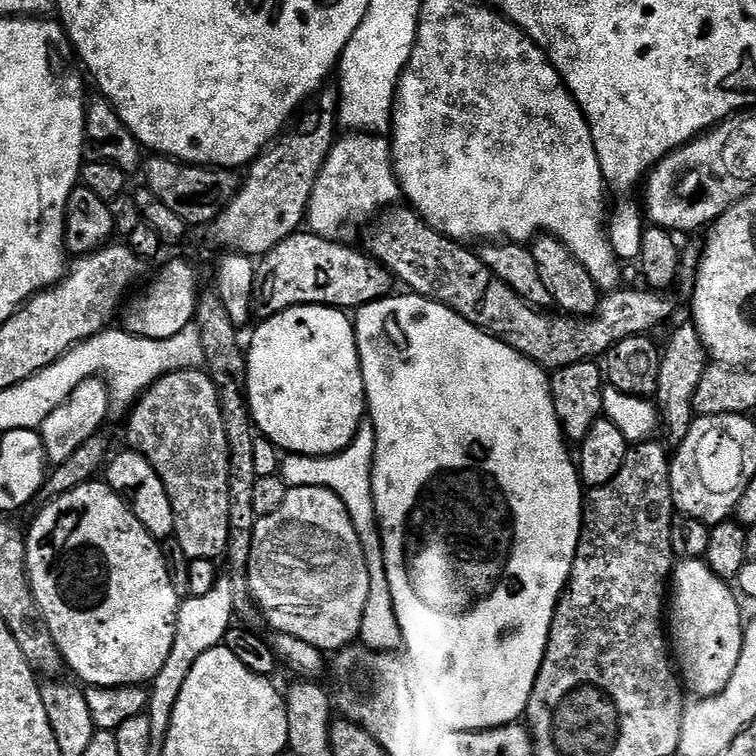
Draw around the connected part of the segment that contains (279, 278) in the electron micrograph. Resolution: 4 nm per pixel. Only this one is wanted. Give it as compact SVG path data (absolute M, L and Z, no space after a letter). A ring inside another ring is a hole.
M301 230L283 239L274 249L259 259L253 275L252 315L255 319L265 320L288 308L298 305L326 305L327 308L355 310L371 301L384 299L392 291L392 273L364 253L344 245L341 241L326 240L323 236Z

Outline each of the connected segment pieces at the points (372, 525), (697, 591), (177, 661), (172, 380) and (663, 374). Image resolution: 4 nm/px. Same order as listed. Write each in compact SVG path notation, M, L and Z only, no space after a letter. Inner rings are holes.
M371 423L361 424L356 431L356 436L346 445L341 452L335 452L332 456L297 456L285 455L280 464L278 475L288 488L298 486L322 486L342 500L346 508L346 514L350 516L354 530L360 539L360 546L365 557L379 557L380 530L376 522L376 507L374 506L374 490L372 489L372 459L374 458L374 446L376 439L372 433Z
M703 559L680 560L673 567L670 577L670 588L676 593L670 596L670 615L666 624L670 632L670 644L674 649L675 659L678 661L678 672L683 683L689 689L693 688L697 697L703 698L718 694L730 680L730 674L734 674L734 666L738 666L738 658L742 654L744 645L744 629L746 627L746 616L740 613L740 604L736 601L737 593L729 581L724 580ZM692 628L701 628L700 640L691 640L688 635Z
M219 577L215 585L202 596L185 597L178 605L173 624L172 646L163 668L152 682L154 688L149 693L148 717L151 724L153 745L161 745L172 717L174 702L180 693L181 684L189 672L193 661L207 648L217 647L234 620L236 597L231 582Z
M204 370L166 372L140 393L130 411L127 447L142 454L162 480L162 486L166 486L174 516L172 536L182 548L182 554L187 561L215 561L216 556L227 553L230 548L228 511L232 505L228 498L228 443L215 384Z
M685 322L681 328L674 329L668 345L663 345L654 400L658 405L662 421L662 432L668 435L669 445L675 446L682 443L690 430L694 419L692 410L694 390L698 390L698 382L702 382L702 374L709 363L710 357L704 350L702 338L696 325L691 322Z

